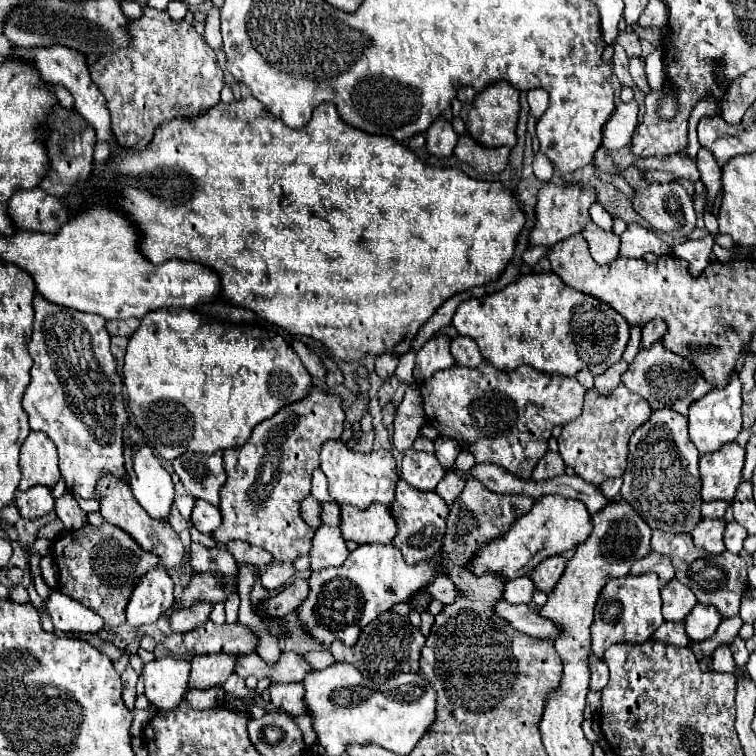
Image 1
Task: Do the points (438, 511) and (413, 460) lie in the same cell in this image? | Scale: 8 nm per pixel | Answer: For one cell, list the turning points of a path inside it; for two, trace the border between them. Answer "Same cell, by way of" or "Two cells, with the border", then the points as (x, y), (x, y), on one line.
Two cells, with the border (401, 479), (403, 481), (406, 481), (407, 485), (412, 486), (412, 488), (415, 488), (416, 490), (435, 491)

